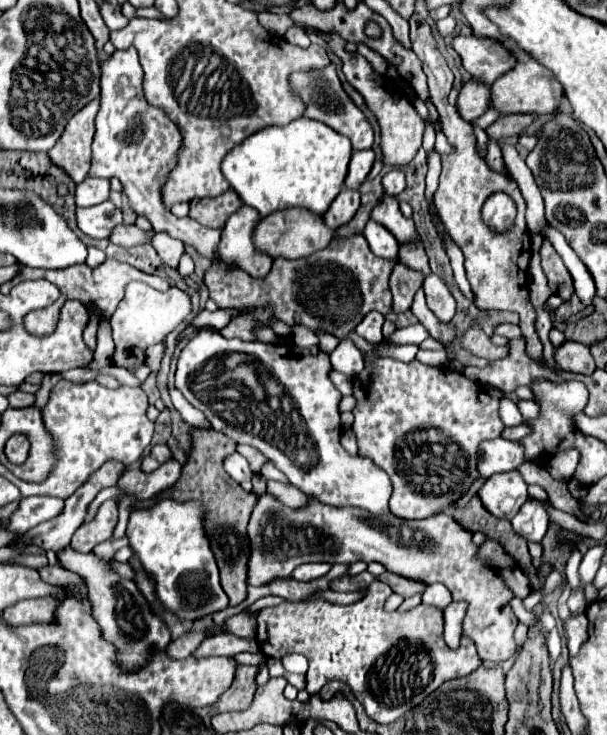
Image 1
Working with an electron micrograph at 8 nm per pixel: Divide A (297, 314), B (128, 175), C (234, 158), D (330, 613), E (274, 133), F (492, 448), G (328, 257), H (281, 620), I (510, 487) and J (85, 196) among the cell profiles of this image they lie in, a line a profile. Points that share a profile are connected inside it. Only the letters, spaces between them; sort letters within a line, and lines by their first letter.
A G
B
C E
D H
F
I
J

